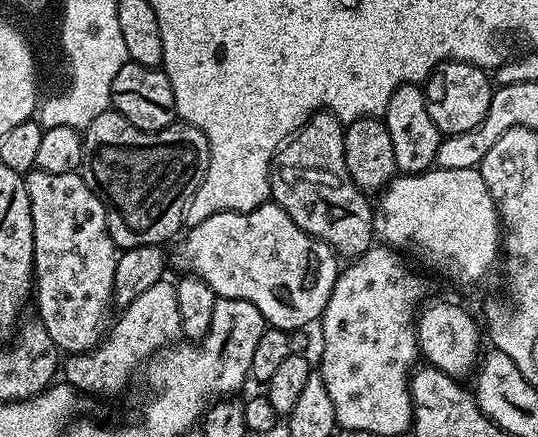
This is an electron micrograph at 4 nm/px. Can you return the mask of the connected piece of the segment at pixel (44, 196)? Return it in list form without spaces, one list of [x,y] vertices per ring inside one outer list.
[[[33,169],[27,171],[25,181],[29,192],[29,212],[33,212],[33,306],[35,302],[39,309],[38,321],[43,323],[45,332],[53,336],[53,344],[57,344],[60,351],[71,356],[88,353],[108,333],[107,313],[113,310],[113,272],[117,272],[119,254],[107,227],[107,213],[82,173],[54,173]]]

